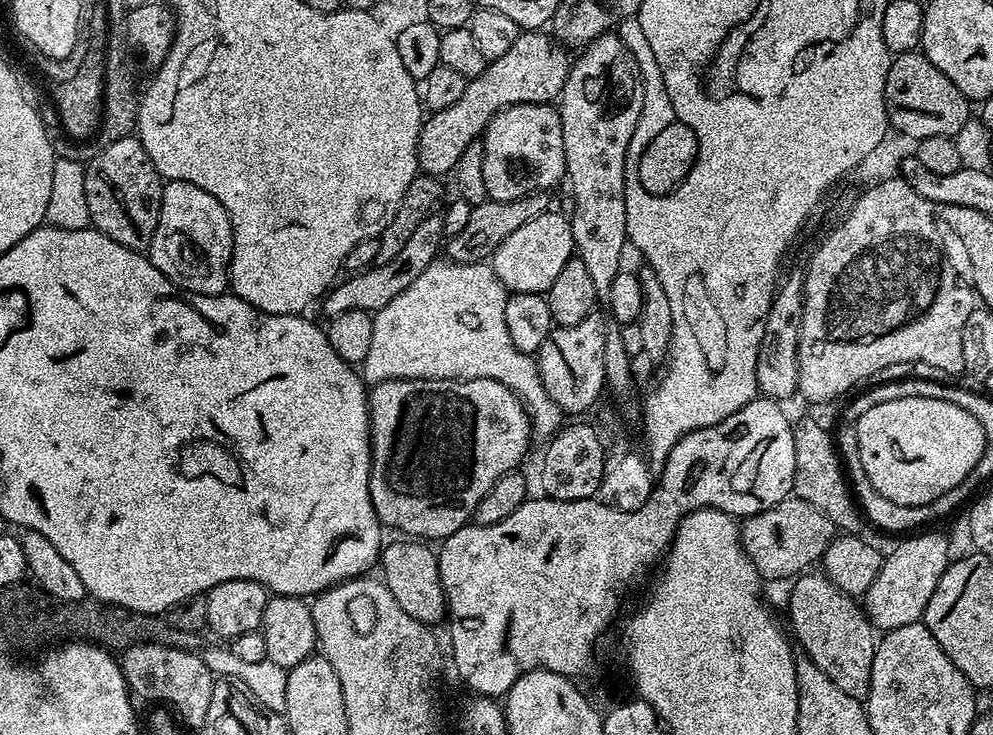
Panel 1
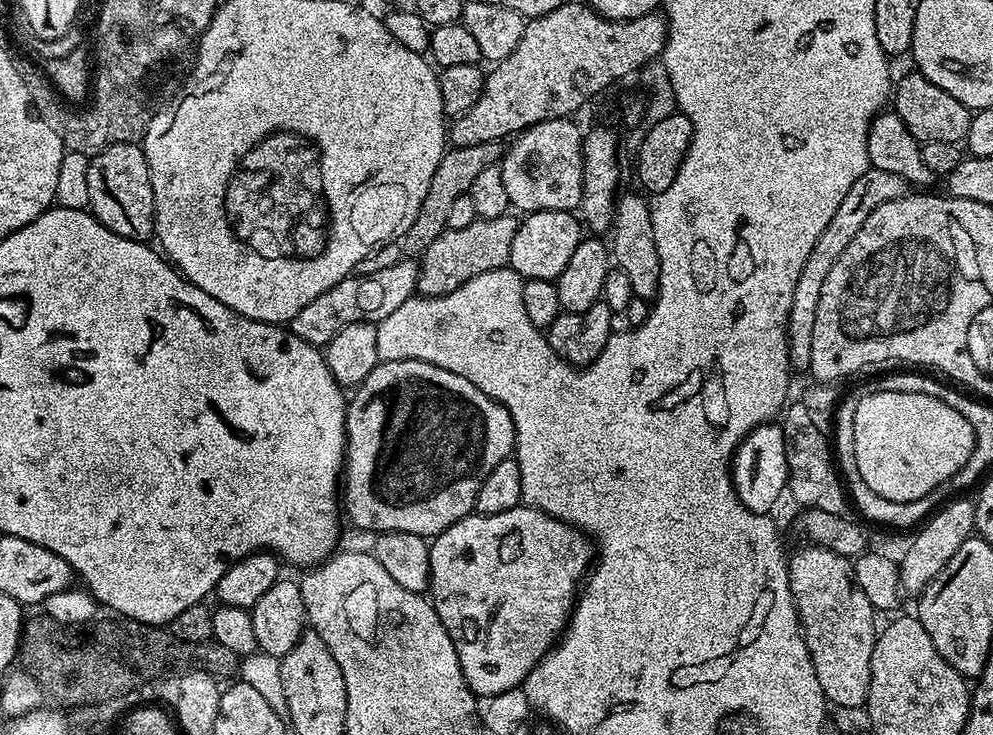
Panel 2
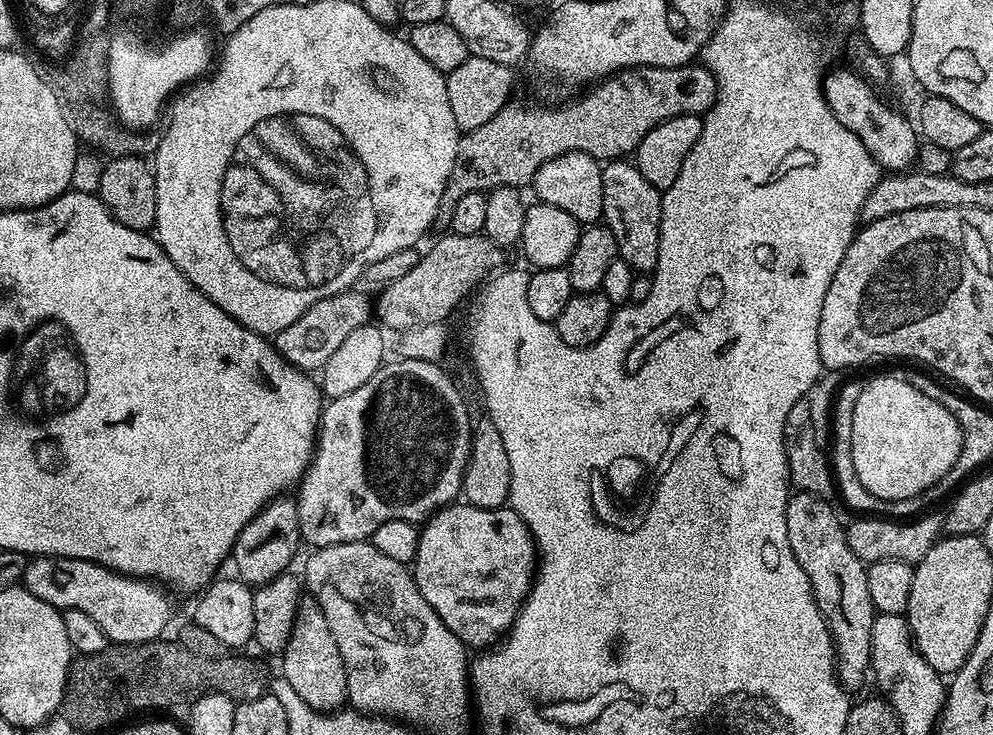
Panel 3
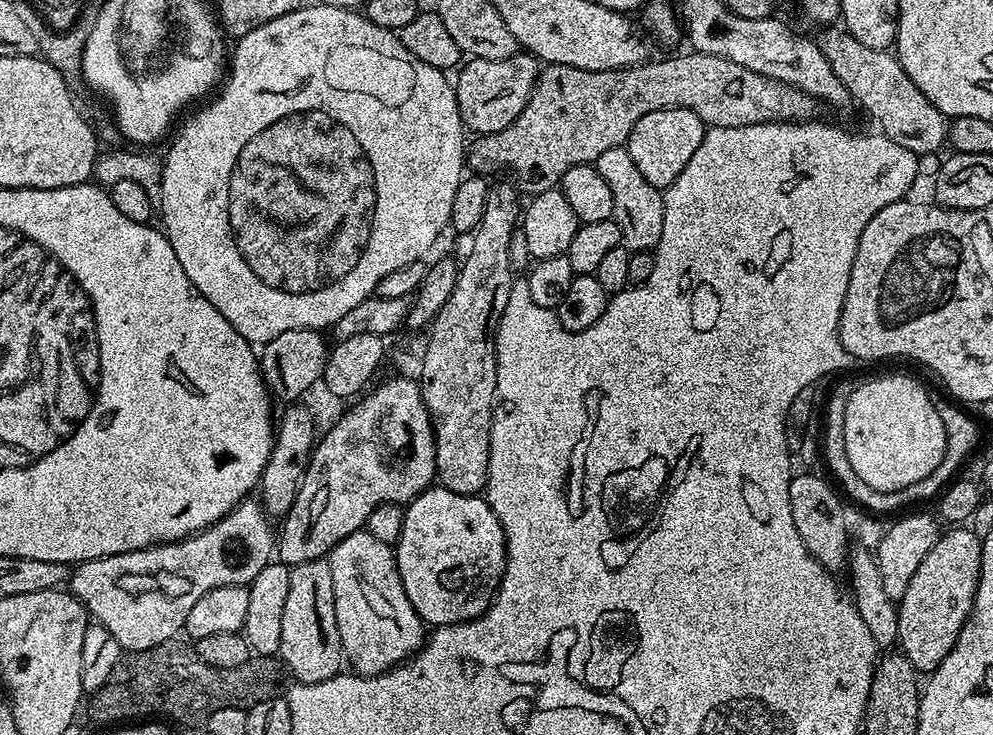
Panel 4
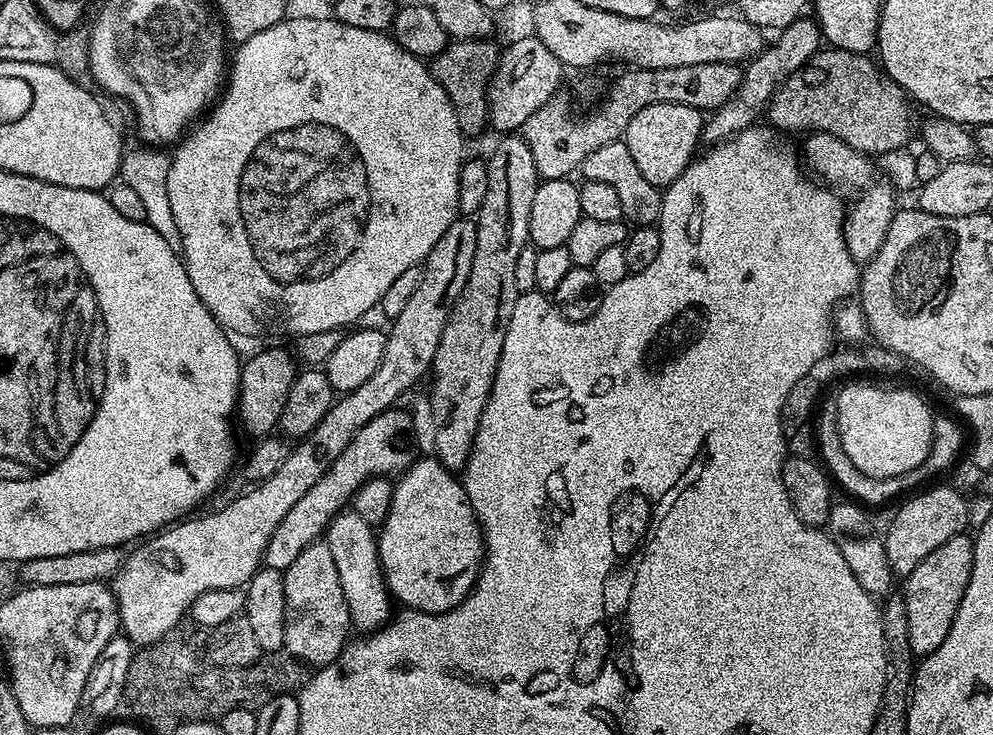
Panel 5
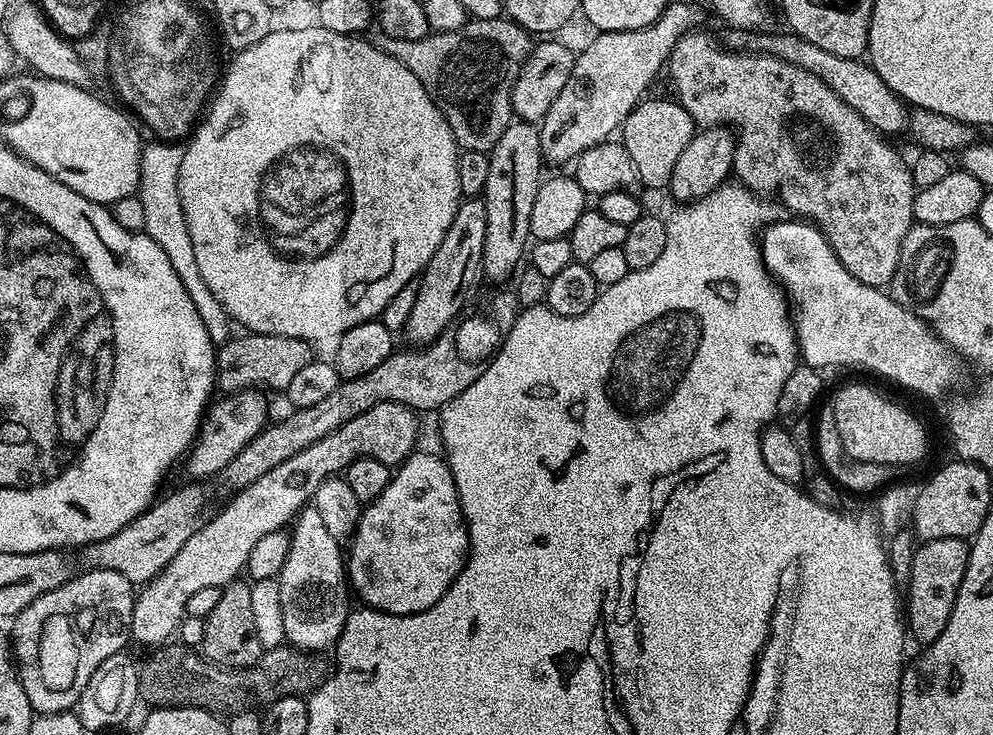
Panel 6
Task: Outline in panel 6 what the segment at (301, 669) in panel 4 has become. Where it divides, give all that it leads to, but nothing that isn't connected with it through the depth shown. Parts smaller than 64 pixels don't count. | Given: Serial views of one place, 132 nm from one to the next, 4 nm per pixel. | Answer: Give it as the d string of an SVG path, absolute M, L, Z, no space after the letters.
M305 506L296 513L290 535L290 554L278 577L282 590L282 622L286 626L284 639L291 647L323 653L324 648L331 649L340 639L350 611L350 585L346 579L346 560L342 555L342 544L334 538L334 534L330 534L330 530L326 530L326 526L322 526L322 514L318 514L315 506Z

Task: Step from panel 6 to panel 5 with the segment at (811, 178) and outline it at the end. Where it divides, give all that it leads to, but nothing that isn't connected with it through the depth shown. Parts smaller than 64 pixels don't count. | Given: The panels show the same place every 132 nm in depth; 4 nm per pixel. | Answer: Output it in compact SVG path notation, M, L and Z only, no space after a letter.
M814 132L807 137L804 144L803 159L808 159L807 167L817 172L821 176L819 179L825 185L832 186L836 184L845 184L848 188L864 188L856 196L856 201L850 204L844 218L844 237L850 250L850 254L858 262L867 262L878 254L882 242L886 238L886 230L890 226L892 217L898 211L896 205L897 193L894 191L891 183L868 184L872 180L872 168L869 157L863 152L855 152L846 142L834 138L825 132Z

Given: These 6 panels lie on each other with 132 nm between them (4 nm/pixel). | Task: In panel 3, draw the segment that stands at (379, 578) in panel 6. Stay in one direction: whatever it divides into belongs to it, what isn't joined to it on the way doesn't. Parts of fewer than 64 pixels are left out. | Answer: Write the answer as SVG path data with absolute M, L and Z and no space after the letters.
M453 502L429 516L420 528L418 550L410 571L416 577L416 585L422 598L430 602L434 614L442 618L446 627L469 649L487 650L516 621L520 606L532 589L537 567L538 553L530 530L511 508L475 508L467 502Z

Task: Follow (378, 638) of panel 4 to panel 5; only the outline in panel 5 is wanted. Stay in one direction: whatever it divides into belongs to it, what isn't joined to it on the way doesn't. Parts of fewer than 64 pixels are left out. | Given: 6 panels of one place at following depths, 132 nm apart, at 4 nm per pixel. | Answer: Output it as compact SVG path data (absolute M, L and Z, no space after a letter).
M355 510L342 511L328 523L326 543L330 554L334 557L334 566L338 566L338 582L342 582L342 594L346 598L351 627L361 628L359 631L364 634L371 634L383 628L393 615L394 601L384 580L384 571L380 569L380 546L373 525L362 522L362 518L358 518Z

